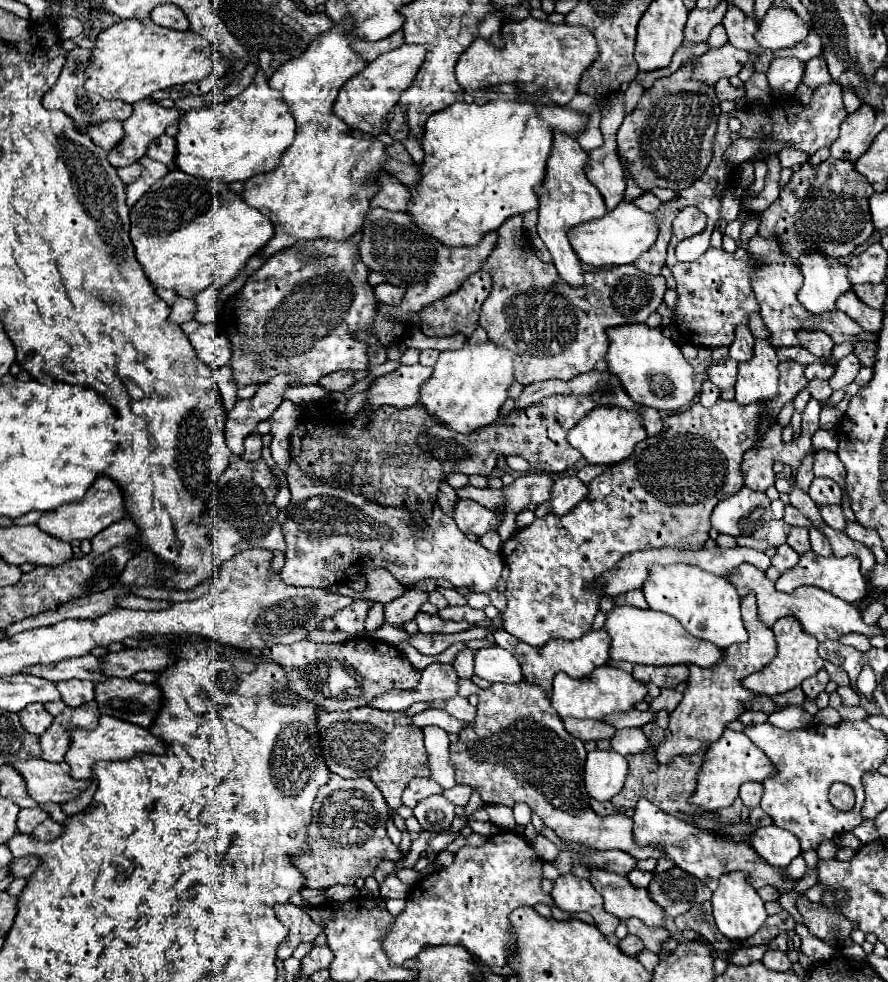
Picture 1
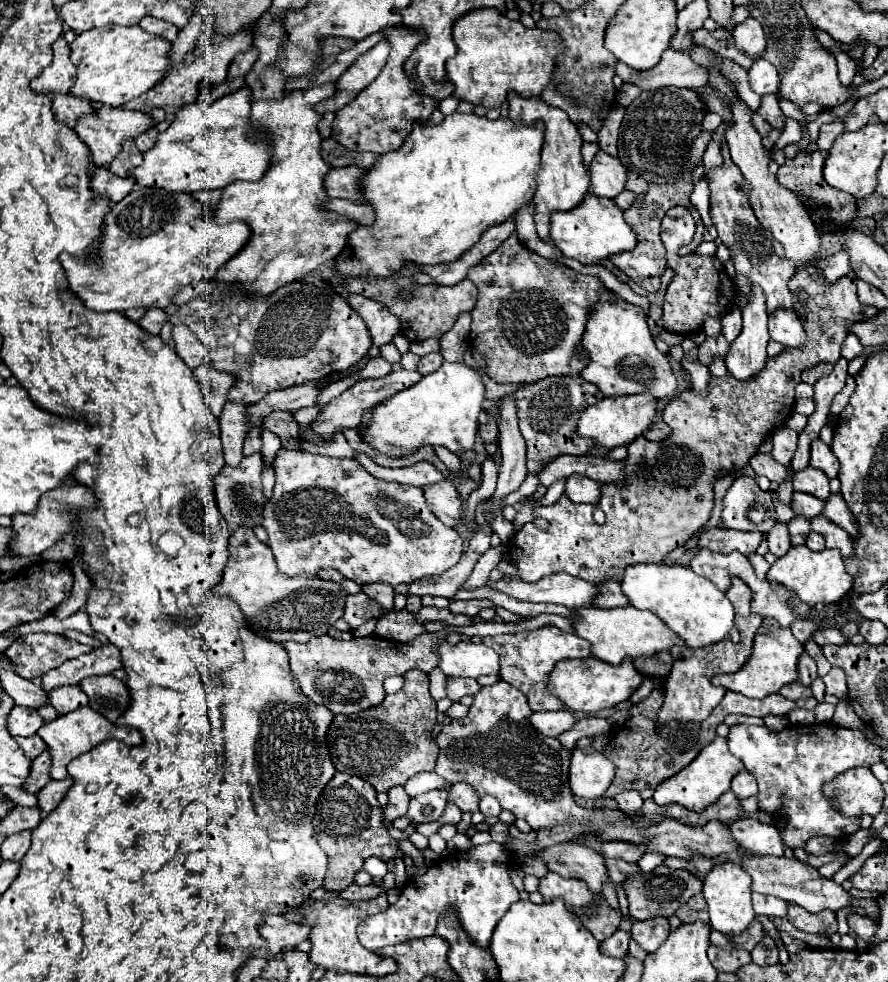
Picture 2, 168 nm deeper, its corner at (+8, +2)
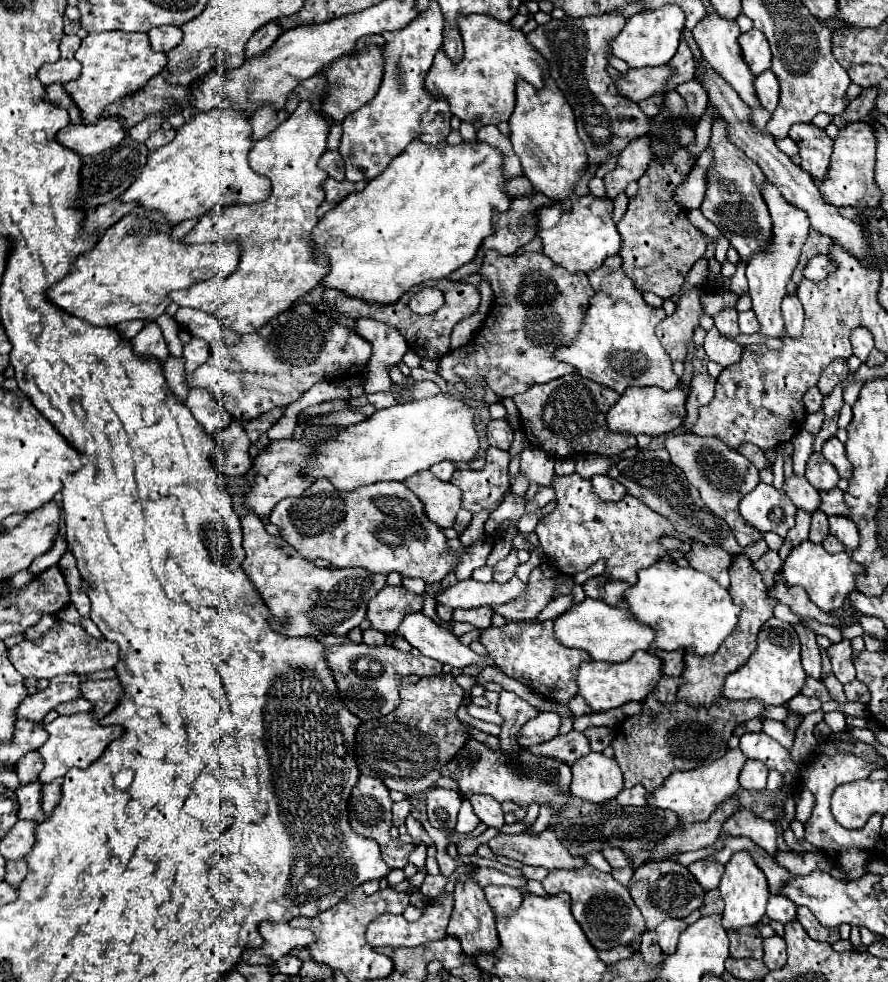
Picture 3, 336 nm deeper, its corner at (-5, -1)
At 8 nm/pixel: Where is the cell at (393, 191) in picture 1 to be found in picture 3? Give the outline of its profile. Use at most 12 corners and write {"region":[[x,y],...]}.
{"region":[[325,179],[325,201],[339,203],[363,183]]}

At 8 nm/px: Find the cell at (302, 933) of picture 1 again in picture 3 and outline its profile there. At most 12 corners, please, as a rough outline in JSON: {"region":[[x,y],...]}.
{"region":[[263,921],[261,951],[247,949],[249,965],[271,965],[313,941],[309,929]]}

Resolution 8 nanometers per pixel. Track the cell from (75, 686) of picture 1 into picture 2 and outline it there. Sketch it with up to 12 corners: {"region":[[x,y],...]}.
{"region":[[60,686],[50,692],[58,714],[86,706],[80,686]]}

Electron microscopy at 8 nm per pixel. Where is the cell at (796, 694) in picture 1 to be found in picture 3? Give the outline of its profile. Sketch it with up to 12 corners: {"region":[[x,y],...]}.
{"region":[[807,677],[801,693],[831,701],[821,679]]}

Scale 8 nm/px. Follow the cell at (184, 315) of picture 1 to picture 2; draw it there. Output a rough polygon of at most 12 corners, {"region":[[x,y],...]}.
{"region":[[152,308],[138,320],[152,334],[168,322],[162,308]]}

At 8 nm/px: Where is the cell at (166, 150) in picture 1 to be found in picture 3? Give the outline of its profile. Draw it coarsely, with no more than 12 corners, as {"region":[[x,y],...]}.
{"region":[[157,129],[147,137],[149,151],[173,141],[175,129]]}

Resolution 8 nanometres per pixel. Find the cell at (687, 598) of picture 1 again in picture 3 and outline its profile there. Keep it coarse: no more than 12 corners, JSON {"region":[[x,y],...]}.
{"region":[[659,561],[625,593],[653,649],[715,653],[739,615],[729,591]]}

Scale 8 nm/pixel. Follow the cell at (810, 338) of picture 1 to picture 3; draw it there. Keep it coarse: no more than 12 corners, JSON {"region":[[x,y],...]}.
{"region":[[785,295],[781,315],[789,337],[801,335],[803,309],[797,295]]}

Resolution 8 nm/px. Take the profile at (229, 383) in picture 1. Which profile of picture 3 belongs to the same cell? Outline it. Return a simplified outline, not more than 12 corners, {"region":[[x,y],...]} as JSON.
{"region":[[191,389],[185,405],[209,435],[231,423],[203,389]]}

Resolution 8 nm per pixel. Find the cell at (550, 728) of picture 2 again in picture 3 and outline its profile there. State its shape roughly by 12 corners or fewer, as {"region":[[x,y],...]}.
{"region":[[539,713],[517,733],[521,747],[553,739],[559,733],[557,713]]}

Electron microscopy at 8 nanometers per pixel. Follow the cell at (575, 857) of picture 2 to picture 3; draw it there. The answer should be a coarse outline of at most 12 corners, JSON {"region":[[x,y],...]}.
{"region":[[497,833],[495,855],[545,869],[585,865],[557,841],[541,833]]}

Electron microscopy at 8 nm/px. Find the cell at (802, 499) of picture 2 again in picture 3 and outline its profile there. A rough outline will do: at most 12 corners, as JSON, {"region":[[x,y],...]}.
{"region":[[803,475],[785,477],[785,495],[809,513],[819,493]]}

